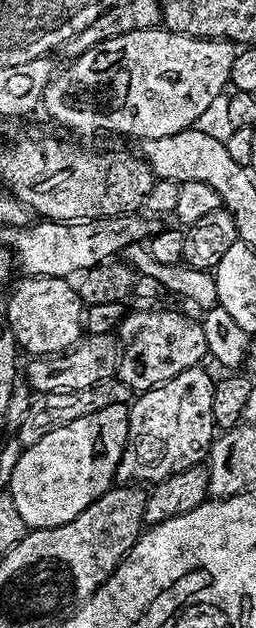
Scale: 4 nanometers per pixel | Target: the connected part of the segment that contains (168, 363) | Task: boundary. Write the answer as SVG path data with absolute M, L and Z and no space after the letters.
M132 311L115 328L121 348L116 378L126 383L130 392L149 391L171 381L179 373L198 366L206 358L205 338L200 322L177 311Z

